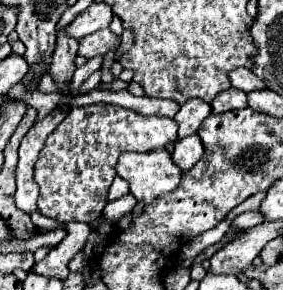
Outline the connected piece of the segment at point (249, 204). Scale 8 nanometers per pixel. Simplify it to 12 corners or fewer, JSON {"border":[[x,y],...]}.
{"border":[[267,190],[251,196],[228,213],[232,221],[241,213],[258,210]]}

